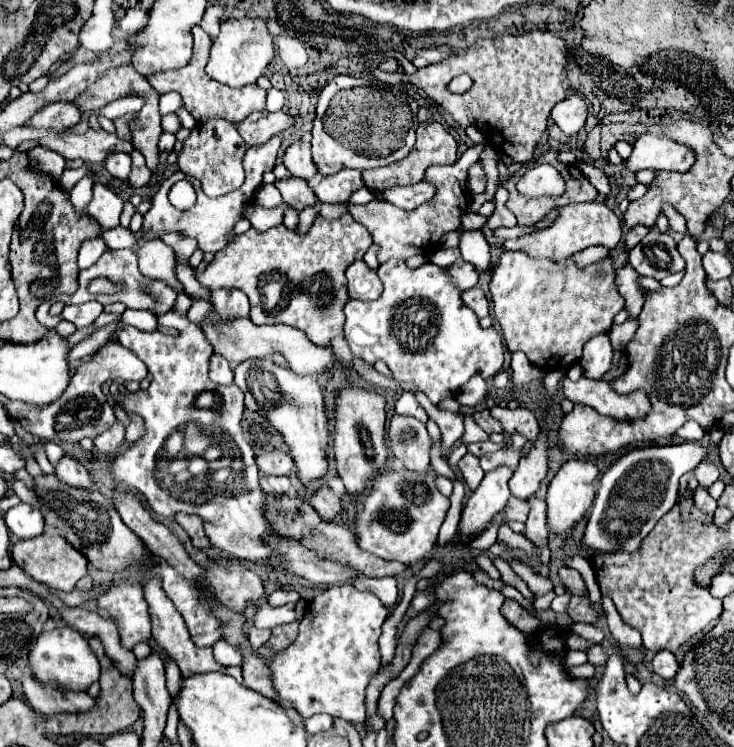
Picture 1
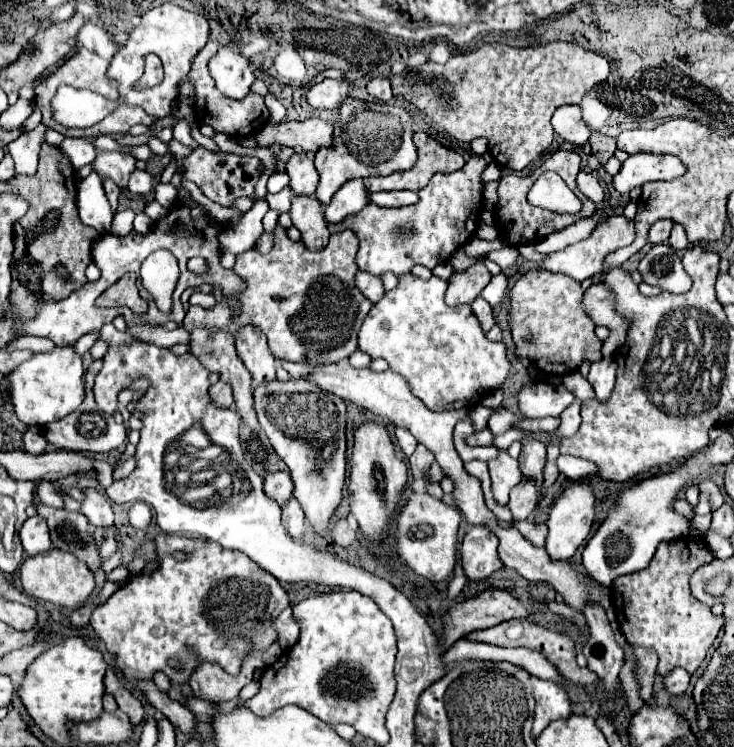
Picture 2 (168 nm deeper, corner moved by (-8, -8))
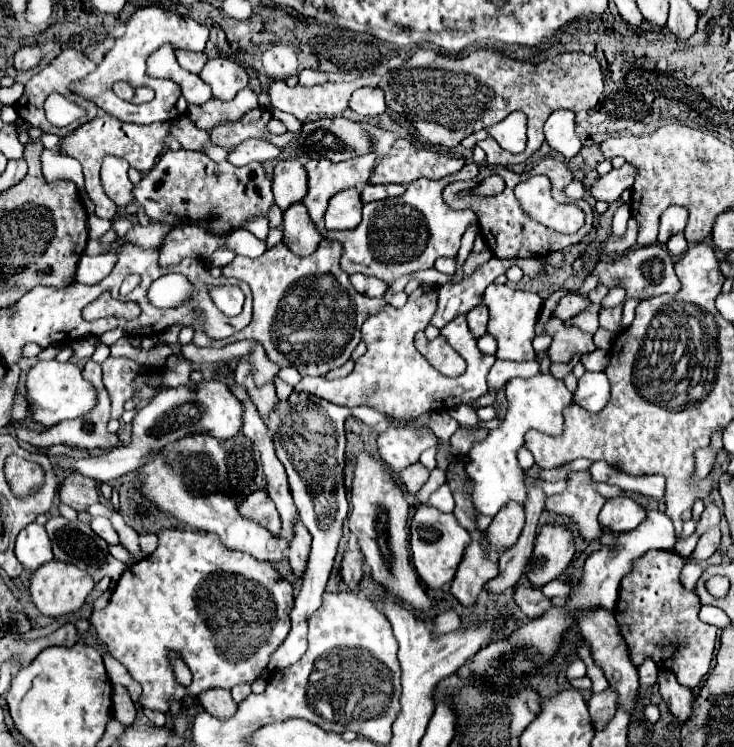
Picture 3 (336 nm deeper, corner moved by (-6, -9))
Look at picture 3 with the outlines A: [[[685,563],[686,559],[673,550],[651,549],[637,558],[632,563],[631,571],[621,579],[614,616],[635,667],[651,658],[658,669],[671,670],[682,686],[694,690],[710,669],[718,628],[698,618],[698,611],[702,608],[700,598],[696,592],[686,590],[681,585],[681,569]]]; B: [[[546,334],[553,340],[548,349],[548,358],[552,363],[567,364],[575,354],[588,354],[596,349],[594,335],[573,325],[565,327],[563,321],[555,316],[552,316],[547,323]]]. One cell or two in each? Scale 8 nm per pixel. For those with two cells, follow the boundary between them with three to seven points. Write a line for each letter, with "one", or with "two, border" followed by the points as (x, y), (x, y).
A: one
B: one

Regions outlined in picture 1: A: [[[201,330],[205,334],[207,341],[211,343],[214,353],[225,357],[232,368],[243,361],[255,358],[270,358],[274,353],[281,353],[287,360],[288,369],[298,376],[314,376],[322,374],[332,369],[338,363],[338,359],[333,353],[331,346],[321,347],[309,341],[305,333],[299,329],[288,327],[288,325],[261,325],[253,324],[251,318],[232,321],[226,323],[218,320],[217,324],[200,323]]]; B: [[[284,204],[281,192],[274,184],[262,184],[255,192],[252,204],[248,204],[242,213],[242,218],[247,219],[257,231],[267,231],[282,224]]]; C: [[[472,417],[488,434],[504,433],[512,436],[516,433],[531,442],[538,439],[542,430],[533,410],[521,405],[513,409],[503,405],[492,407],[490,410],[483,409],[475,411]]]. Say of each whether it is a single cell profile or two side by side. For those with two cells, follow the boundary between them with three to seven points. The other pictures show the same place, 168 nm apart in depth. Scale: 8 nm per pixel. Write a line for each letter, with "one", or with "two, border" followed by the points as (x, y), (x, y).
A: one
B: two, border (252, 204), (254, 203), (265, 208), (273, 208), (283, 204)
C: two, border (489, 410), (488, 412), (501, 425), (504, 432)

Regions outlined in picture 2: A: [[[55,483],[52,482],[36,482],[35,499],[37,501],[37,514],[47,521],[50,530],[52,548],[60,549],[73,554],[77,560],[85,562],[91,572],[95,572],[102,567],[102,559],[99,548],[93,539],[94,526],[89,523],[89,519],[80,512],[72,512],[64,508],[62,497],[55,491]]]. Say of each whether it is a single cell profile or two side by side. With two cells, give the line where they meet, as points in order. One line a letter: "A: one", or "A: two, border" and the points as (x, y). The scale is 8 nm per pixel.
A: two, border (37, 503), (50, 506), (63, 508)

